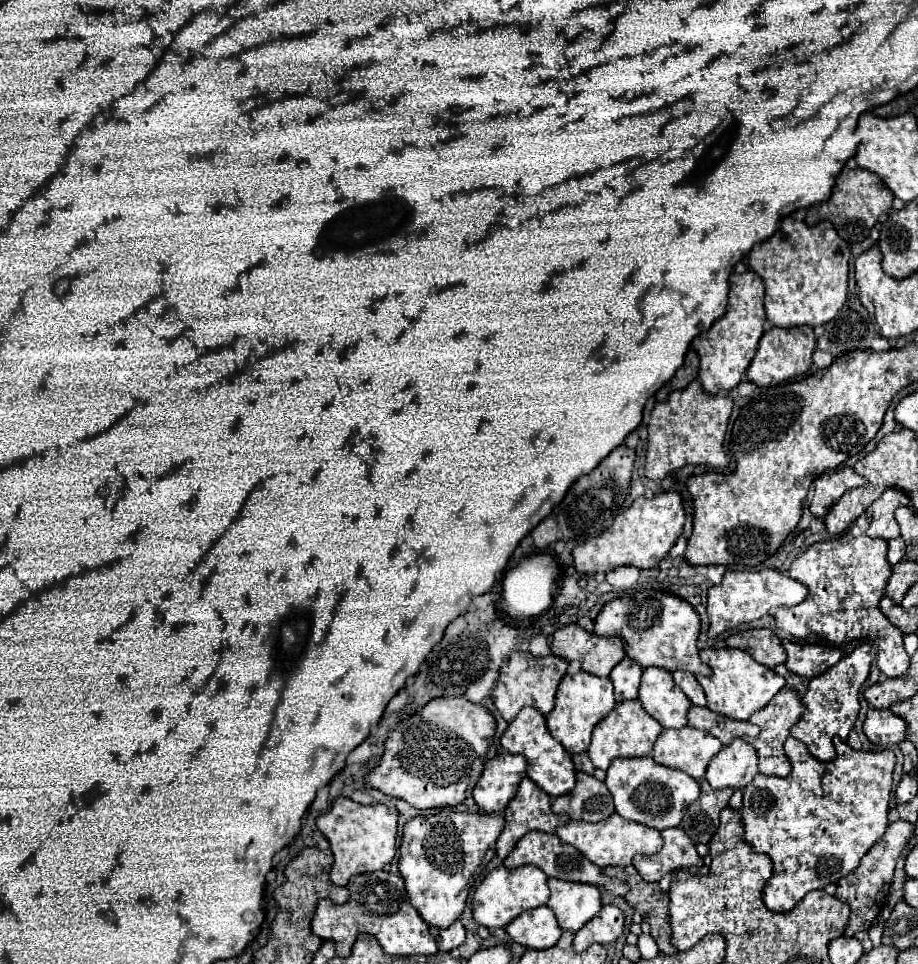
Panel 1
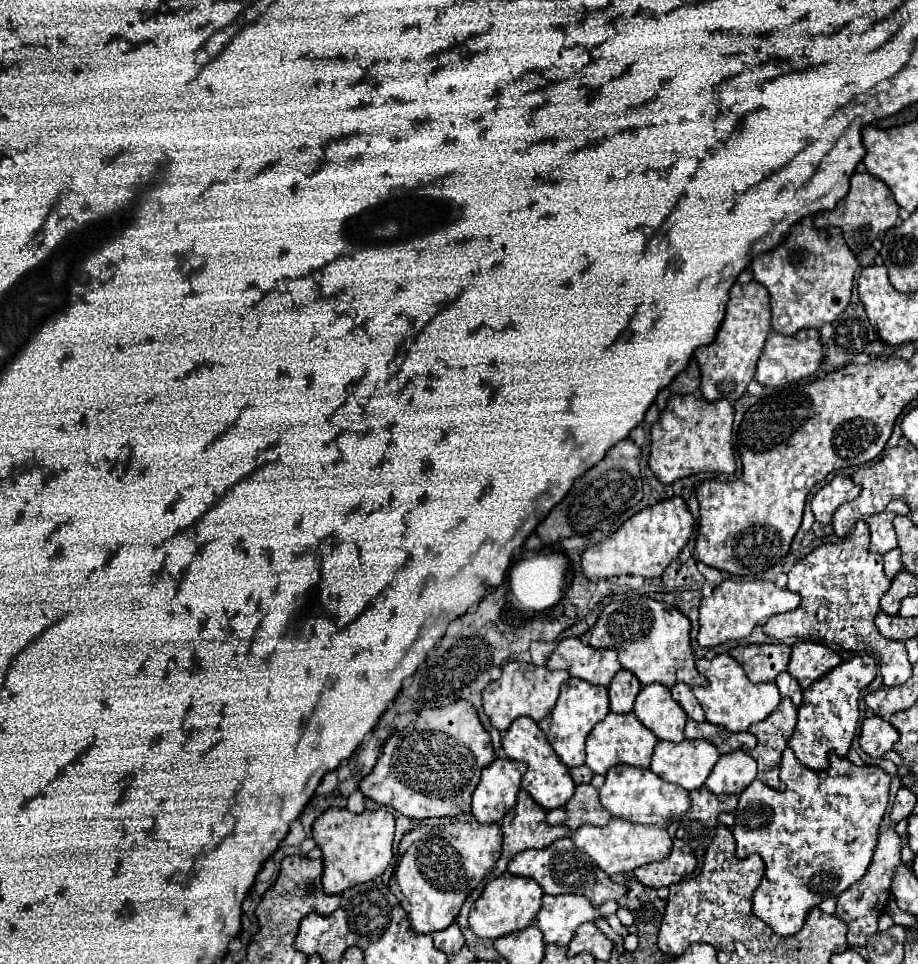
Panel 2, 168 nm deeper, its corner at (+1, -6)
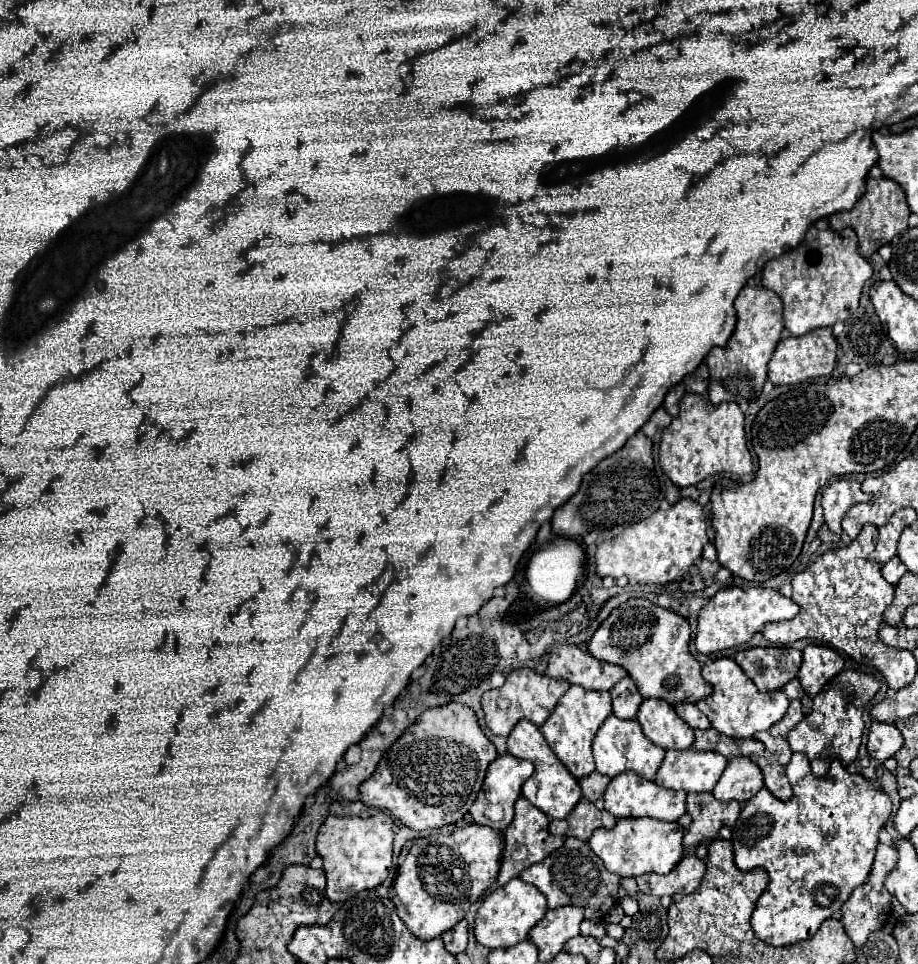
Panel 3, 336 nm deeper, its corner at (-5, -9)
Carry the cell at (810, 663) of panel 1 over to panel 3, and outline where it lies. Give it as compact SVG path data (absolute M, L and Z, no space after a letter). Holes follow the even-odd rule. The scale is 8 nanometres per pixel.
M809 644L803 650L803 664L799 670L799 680L803 690L813 698L843 670L843 658L827 646Z

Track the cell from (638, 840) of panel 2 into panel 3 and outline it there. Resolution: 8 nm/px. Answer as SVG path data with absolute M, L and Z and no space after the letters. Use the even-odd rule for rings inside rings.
M621 818L617 820L613 830L599 828L593 832L589 844L593 852L605 862L609 872L619 876L641 876L645 872L669 874L679 860L685 856L683 852L683 826L679 822L663 822L653 818Z

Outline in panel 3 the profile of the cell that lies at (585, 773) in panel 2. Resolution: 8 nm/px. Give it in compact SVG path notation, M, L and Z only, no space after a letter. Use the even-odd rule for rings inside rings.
M593 772L593 774L585 776L585 778L581 778L581 780L579 780L579 786L581 786L583 796L585 796L587 800L597 802L597 800L603 796L609 780L611 780L609 776L603 776L603 774L599 774L599 772Z

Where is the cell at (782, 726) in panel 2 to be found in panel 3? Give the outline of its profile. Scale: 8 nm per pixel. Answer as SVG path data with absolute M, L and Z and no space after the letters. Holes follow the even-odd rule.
M793 700L789 704L787 714L777 724L753 736L765 746L763 756L753 756L753 762L761 768L765 776L765 788L779 800L789 800L793 796L789 780L785 776L785 768L789 764L789 758L793 756L789 742L787 742L787 732L801 720L803 720L801 702Z

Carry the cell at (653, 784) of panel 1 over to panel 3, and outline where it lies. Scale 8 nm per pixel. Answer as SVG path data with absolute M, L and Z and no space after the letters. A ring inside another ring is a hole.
M623 772L619 776L615 776L605 794L605 808L607 812L611 812L615 818L657 818L657 820L665 820L665 822L675 822L685 814L685 792L683 790L667 790L657 786L651 780L641 778L639 774L633 772Z

